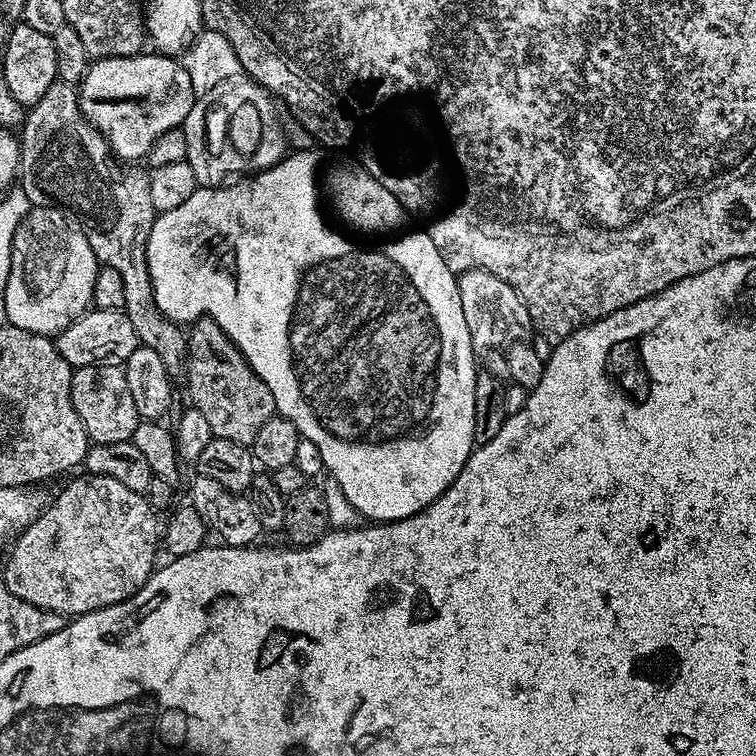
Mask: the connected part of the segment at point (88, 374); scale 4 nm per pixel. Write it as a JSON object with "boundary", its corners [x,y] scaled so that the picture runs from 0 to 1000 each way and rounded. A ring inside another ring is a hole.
{"boundary":[[[124,480],[99,488],[93,505],[93,526],[122,587],[167,585],[175,581],[177,569],[185,562],[183,537],[177,537],[172,509],[157,480]]]}

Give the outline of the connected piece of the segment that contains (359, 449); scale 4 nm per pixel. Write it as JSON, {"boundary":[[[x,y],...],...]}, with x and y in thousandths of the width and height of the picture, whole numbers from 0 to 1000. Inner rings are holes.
{"boundary":[[[423,200],[425,202],[389,201],[377,205],[376,210],[362,220],[347,222],[337,230],[328,230],[321,235],[312,235],[290,246],[261,247],[259,254],[251,257],[251,262],[246,262],[246,267],[241,267],[241,272],[230,272],[230,278],[220,278],[208,284],[193,320],[193,352],[201,374],[201,394],[206,401],[206,407],[222,423],[229,423],[230,427],[239,431],[253,431],[259,425],[274,421],[284,426],[312,454],[315,463],[336,489],[336,495],[341,495],[341,500],[347,500],[347,505],[352,505],[357,521],[362,521],[366,546],[384,558],[389,558],[389,563],[396,569],[398,578],[406,586],[409,582],[418,591],[418,598],[423,602],[430,622],[439,628],[435,630],[438,639],[450,644],[452,653],[458,653],[458,664],[463,664],[463,669],[468,669],[471,679],[480,687],[483,683],[483,689],[517,690],[542,685],[548,680],[553,680],[553,675],[569,669],[569,664],[579,660],[598,642],[601,632],[606,632],[611,616],[616,616],[627,591],[627,511],[632,496],[632,463],[624,455],[622,435],[616,433],[616,419],[611,417],[611,394],[606,389],[606,365],[604,361],[595,357],[595,352],[590,352],[585,336],[579,336],[579,325],[574,325],[574,320],[567,315],[565,306],[557,304],[554,300],[552,300],[553,303],[544,302],[540,298],[541,287],[537,284],[537,276],[528,262],[516,257],[516,251],[511,251],[511,246],[505,246],[505,241],[500,241],[484,224],[476,221],[475,216],[459,217],[455,212],[438,212],[437,208],[427,206],[427,204],[434,205],[427,200]]]}

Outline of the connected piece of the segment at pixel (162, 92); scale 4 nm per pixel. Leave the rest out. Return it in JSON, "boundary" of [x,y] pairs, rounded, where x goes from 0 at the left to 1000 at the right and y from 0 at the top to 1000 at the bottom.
{"boundary":[[[222,71],[190,73],[123,78],[103,112],[108,151],[138,179],[143,194],[164,214],[189,213],[196,205],[196,193],[202,183],[212,181],[225,171],[239,168],[246,151],[255,143],[259,128],[255,110],[251,108],[251,98],[237,78]]]}

